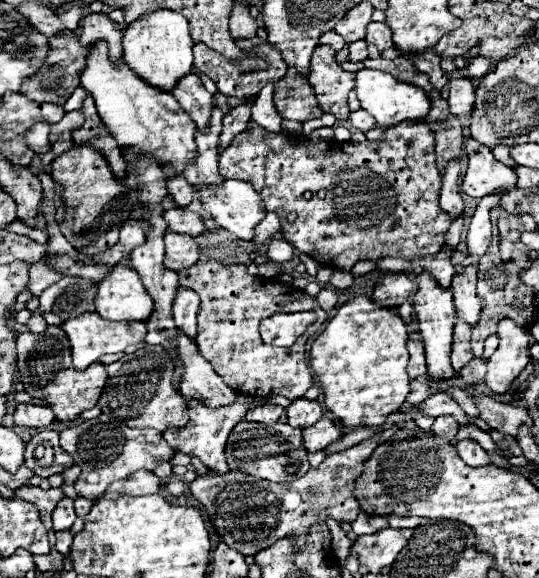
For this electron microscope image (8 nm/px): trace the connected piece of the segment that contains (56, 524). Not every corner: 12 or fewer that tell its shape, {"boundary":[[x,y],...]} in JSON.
{"boundary":[[63,498],[53,512],[53,530],[69,530],[77,514]]}

